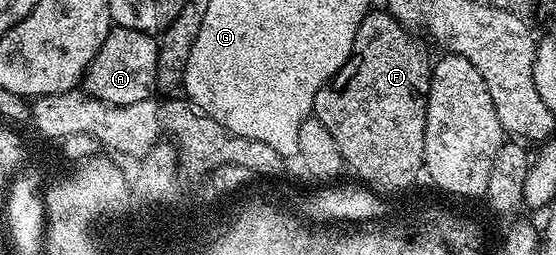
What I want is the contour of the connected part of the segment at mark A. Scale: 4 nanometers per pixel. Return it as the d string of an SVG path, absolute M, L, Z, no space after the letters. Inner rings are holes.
M115 25L107 37L102 38L98 44L99 50L91 66L85 74L85 89L91 96L110 105L128 105L138 101L148 100L152 96L151 89L156 88L155 76L158 67L159 42L154 36L145 31L130 29L124 25Z

